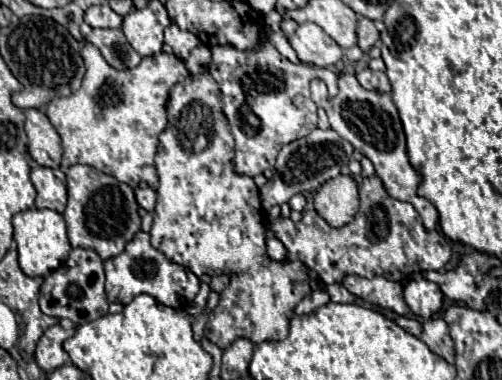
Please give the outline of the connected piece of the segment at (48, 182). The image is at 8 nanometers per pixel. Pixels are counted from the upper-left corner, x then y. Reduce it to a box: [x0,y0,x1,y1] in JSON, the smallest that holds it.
[31,166,67,212]

